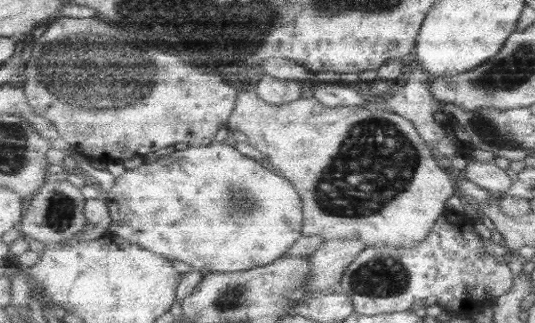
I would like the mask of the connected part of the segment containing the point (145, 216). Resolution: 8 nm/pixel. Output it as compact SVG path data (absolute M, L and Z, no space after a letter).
M210 143L206 145L194 147L189 146L185 150L176 150L173 154L160 156L156 163L146 163L138 169L129 169L118 177L116 185L105 199L108 202L111 215L113 217L112 227L109 232L116 233L116 236L122 237L135 245L140 245L145 249L153 250L155 253L161 254L163 257L178 260L189 264L194 270L201 272L204 277L210 273L224 272L246 272L264 265L274 264L276 259L284 257L286 251L290 251L294 247L294 243L304 235L304 203L300 193L296 191L296 187L292 185L289 178L279 174L274 169L266 169L266 165L258 163L256 159L240 153L233 145L226 143Z

